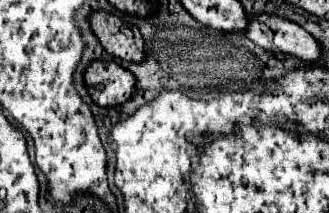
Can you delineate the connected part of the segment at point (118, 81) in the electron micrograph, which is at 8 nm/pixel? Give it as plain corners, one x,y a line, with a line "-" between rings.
93,62
85,72
85,84
97,106
113,108
129,102
135,94
135,76
115,62

